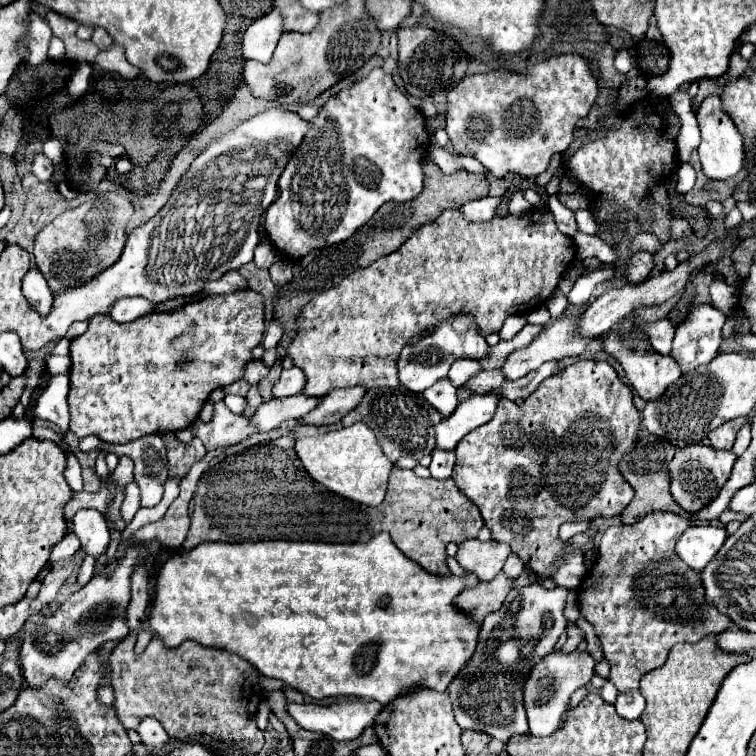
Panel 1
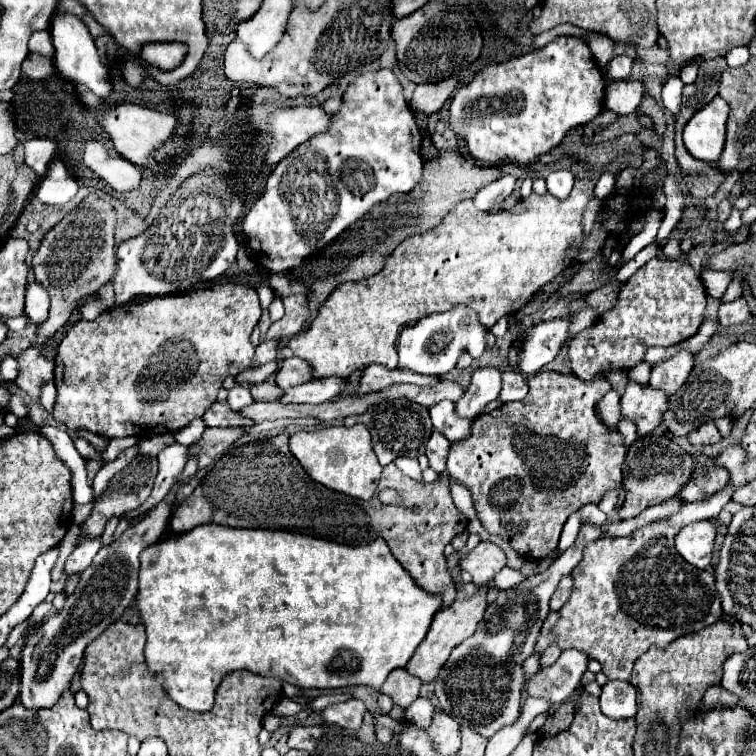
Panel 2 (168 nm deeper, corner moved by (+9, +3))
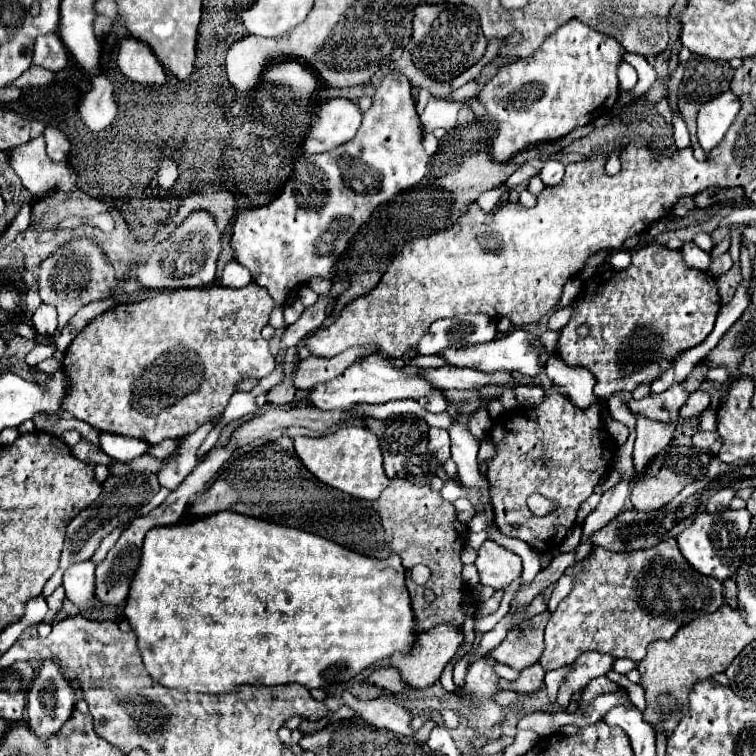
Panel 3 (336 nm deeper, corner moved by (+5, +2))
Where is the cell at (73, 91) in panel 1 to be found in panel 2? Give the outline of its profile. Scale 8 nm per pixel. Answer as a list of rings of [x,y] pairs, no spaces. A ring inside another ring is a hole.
[[[56,13],[50,25],[50,35],[52,35],[52,43],[54,43],[54,65],[56,69],[68,77],[70,81],[76,84],[86,85],[96,96],[101,99],[110,95],[110,81],[108,81],[108,71],[100,61],[100,55],[96,51],[94,39],[88,33],[88,27],[82,23],[82,19],[78,19],[72,13]]]

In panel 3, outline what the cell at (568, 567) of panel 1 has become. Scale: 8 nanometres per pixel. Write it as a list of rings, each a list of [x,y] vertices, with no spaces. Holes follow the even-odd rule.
[[[554,386],[546,388],[546,396],[540,404],[530,408],[518,408],[518,412],[508,414],[508,420],[496,424],[492,428],[492,444],[496,446],[496,456],[486,460],[486,478],[490,486],[490,502],[494,508],[494,518],[506,536],[520,538],[526,544],[530,544],[536,552],[554,552],[566,538],[568,530],[574,526],[576,512],[580,504],[594,494],[594,488],[602,482],[602,478],[608,474],[606,466],[606,448],[610,448],[610,462],[614,458],[616,446],[608,436],[608,430],[602,420],[602,404],[604,400],[598,400],[590,404],[588,408],[578,408],[568,396],[560,394]],[[530,494],[544,494],[548,500],[556,502],[556,510],[546,516],[534,516],[530,508],[526,506],[526,498]]]

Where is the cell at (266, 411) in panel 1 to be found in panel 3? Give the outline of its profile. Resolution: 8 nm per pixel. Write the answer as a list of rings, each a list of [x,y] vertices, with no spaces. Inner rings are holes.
[[[370,354],[360,362],[354,362],[350,368],[346,368],[338,378],[332,382],[324,382],[308,390],[306,398],[312,406],[320,410],[346,410],[356,402],[366,404],[382,404],[390,400],[402,400],[402,398],[422,398],[432,394],[434,388],[426,386],[422,378],[406,378],[388,358],[382,358],[380,354]]]

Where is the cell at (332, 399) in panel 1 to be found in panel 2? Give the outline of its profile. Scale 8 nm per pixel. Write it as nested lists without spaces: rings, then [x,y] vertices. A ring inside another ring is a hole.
[[[372,363],[364,369],[362,381],[358,385],[358,391],[354,395],[380,391],[384,387],[390,387],[394,383],[412,383],[412,385],[434,385],[438,383],[438,377],[422,377],[420,373],[410,373],[408,369],[384,369],[384,365]]]

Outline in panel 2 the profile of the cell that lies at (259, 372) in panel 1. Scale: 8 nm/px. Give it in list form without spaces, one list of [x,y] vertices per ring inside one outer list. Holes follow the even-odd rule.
[[[268,339],[268,341],[264,341],[256,347],[254,359],[256,359],[258,365],[264,365],[264,363],[276,359],[276,353],[278,353],[278,339]]]

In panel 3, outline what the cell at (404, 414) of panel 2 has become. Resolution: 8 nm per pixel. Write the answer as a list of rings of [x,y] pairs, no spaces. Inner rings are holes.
[[[406,414],[402,416],[390,416],[384,420],[376,420],[376,418],[364,418],[364,424],[378,436],[380,440],[380,448],[382,448],[382,456],[384,456],[384,470],[388,478],[406,478],[414,484],[428,484],[430,478],[436,474],[436,462],[434,458],[426,456],[426,442],[428,442],[428,430],[430,426],[426,424],[426,420],[414,416],[414,414]]]

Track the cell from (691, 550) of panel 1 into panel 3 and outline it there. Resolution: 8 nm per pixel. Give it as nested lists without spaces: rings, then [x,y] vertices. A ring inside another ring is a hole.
[[[746,508],[722,510],[716,514],[704,512],[704,514],[698,514],[698,518],[694,518],[694,522],[676,536],[678,548],[682,556],[690,562],[690,566],[694,566],[700,574],[706,574],[724,582],[726,578],[736,574],[738,562],[742,560],[742,550],[744,550],[742,538],[746,536],[748,526],[750,526],[750,512]]]

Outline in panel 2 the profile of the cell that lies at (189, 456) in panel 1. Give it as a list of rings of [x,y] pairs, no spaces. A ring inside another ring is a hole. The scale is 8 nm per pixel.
[[[214,427],[208,429],[198,443],[190,447],[190,453],[198,453],[198,467],[208,467],[224,449],[228,449],[240,435],[244,435],[246,427]]]

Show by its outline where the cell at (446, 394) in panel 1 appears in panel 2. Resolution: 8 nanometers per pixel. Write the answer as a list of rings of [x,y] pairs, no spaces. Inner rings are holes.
[[[440,401],[430,409],[432,425],[452,443],[464,441],[470,435],[470,419],[462,419],[454,413],[454,401]]]

